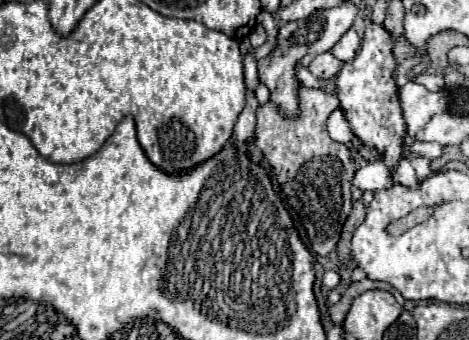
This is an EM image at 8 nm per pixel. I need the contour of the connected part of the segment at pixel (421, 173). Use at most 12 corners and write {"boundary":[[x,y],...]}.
{"boundary":[[422,157],[412,161],[418,181],[424,181],[434,173],[430,171],[430,163]]}

